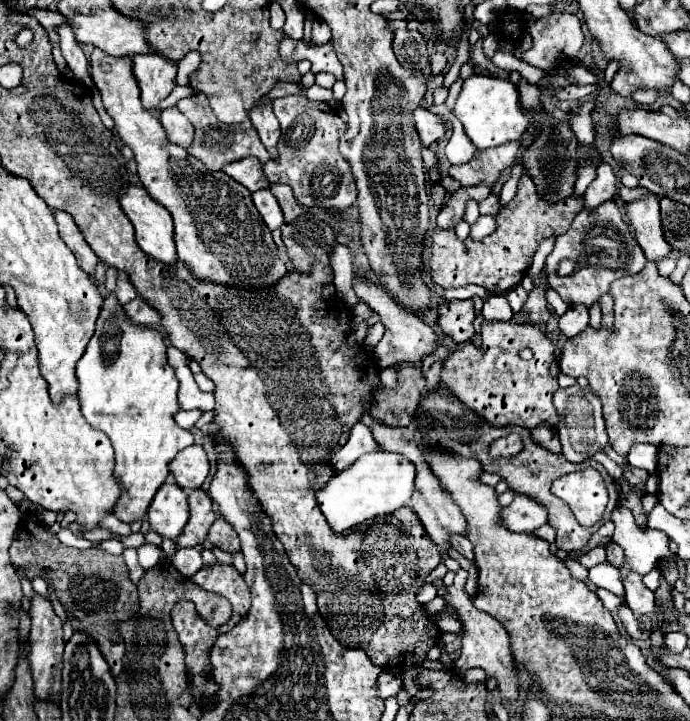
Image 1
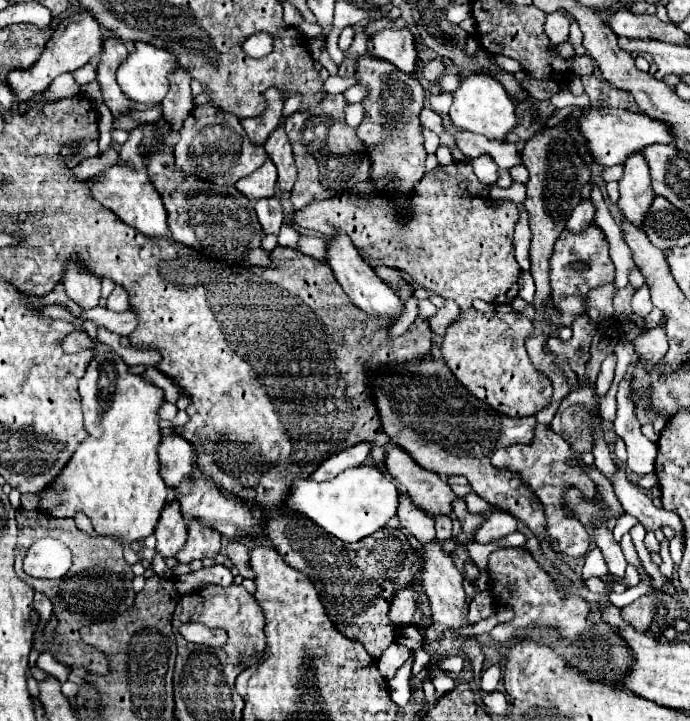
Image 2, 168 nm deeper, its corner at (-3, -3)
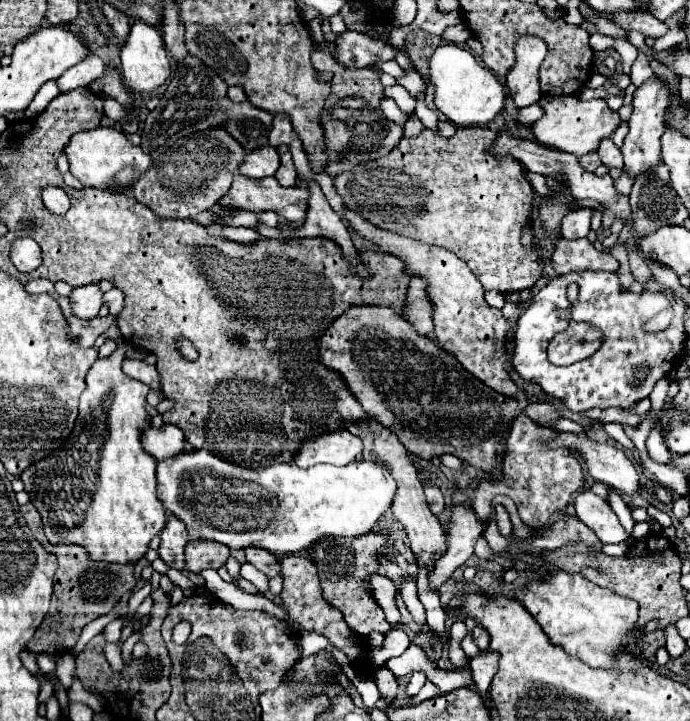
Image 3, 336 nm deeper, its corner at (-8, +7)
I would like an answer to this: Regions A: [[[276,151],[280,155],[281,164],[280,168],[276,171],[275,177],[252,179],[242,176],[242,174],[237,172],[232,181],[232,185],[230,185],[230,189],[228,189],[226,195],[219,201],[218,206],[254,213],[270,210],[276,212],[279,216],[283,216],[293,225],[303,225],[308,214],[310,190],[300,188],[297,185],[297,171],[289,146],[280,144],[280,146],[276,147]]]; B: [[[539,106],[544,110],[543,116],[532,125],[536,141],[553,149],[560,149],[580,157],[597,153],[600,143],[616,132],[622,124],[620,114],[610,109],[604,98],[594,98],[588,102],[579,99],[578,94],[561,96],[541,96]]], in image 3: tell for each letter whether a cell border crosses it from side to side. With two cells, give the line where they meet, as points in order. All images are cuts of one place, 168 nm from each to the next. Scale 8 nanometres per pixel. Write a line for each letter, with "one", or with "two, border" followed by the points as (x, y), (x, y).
A: two, border (275, 176), (275, 179), (285, 187), (296, 185)
B: one

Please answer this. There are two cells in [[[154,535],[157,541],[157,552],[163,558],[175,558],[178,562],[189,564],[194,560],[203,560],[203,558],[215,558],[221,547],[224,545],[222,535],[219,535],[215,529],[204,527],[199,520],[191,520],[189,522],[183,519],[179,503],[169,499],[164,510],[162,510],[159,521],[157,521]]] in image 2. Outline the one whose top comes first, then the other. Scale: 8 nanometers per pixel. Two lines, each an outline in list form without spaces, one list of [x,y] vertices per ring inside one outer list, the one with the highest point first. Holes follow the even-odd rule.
[[[169,499],[157,521],[154,535],[157,552],[163,558],[175,558],[188,537],[188,522],[183,519],[179,503]]]
[[[191,520],[188,522],[186,543],[178,552],[176,559],[183,564],[203,560],[203,558],[213,559],[221,552],[224,543],[222,535],[219,535],[215,529],[204,527],[199,520]]]

